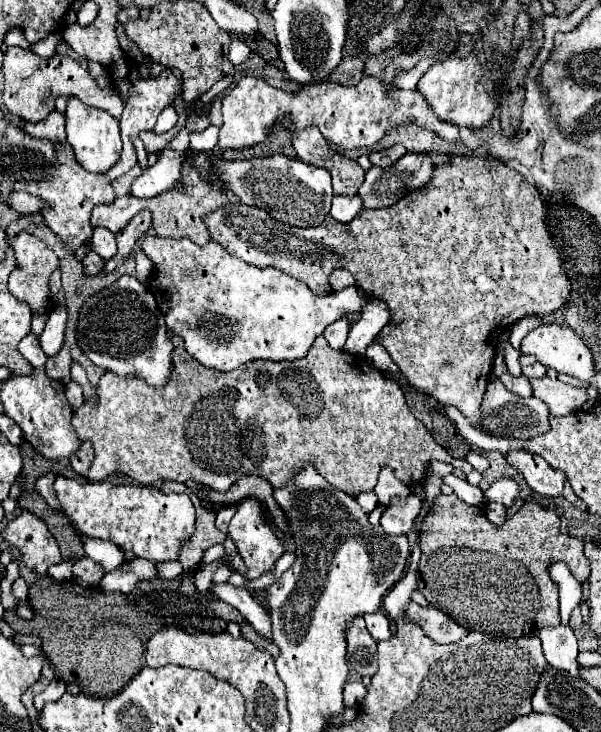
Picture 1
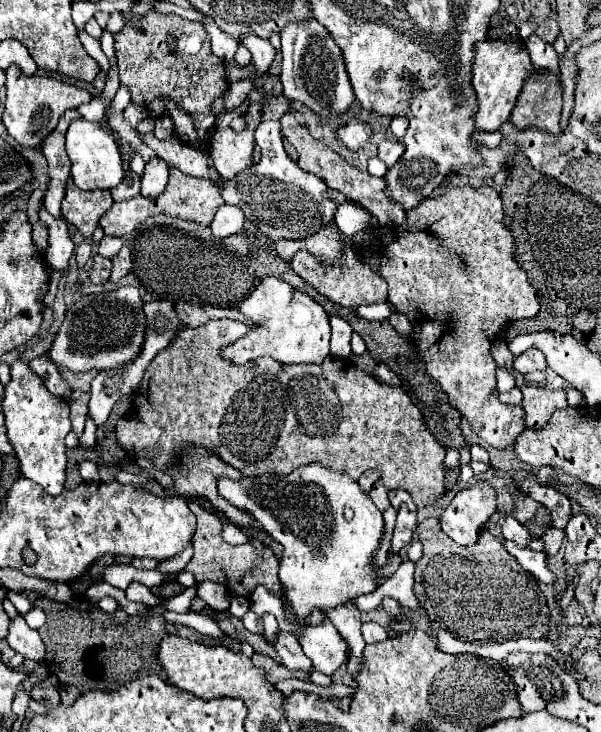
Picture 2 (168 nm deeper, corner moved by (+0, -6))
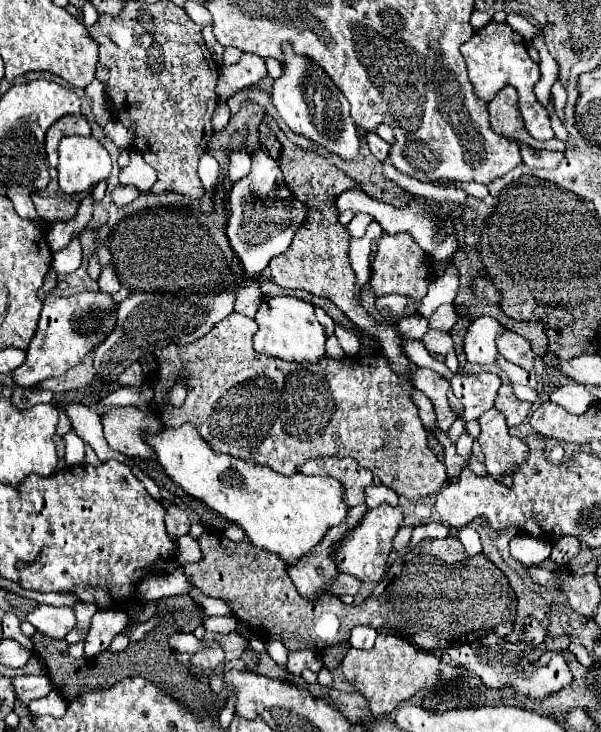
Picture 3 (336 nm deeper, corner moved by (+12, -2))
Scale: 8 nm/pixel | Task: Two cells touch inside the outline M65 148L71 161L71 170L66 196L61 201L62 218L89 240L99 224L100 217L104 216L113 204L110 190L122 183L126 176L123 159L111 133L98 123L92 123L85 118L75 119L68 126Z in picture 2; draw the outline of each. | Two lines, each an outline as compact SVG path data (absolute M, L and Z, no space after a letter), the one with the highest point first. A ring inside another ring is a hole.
M85 118L75 119L68 126L65 148L71 161L70 179L81 191L112 190L126 176L119 147L112 135L98 123Z
M70 179L67 182L65 199L61 201L62 218L89 240L100 217L104 216L112 204L110 190L81 191Z

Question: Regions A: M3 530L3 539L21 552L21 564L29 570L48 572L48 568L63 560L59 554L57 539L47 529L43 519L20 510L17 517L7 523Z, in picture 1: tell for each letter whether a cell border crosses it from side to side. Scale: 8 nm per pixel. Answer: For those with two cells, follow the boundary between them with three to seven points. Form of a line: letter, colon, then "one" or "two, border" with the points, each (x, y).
A: one

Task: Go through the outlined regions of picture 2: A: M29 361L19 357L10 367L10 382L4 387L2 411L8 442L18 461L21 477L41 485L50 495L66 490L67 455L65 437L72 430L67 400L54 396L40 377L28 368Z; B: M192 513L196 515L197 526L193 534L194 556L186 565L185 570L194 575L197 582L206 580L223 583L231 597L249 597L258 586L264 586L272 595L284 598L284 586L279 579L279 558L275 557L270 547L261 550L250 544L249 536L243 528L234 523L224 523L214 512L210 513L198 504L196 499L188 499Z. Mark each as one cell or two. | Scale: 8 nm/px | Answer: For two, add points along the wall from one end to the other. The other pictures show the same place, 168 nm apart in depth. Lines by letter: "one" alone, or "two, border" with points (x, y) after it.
A: one
B: two, border (224, 523), (222, 525), (222, 536), (228, 542), (235, 545), (249, 542)

